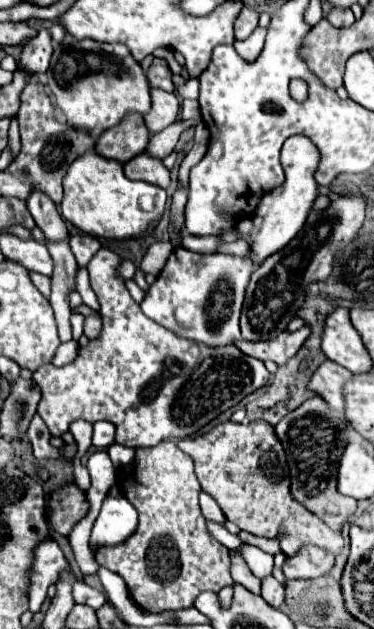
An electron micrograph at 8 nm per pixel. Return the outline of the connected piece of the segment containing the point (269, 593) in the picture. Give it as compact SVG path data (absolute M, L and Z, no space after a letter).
M266 577L262 579L262 597L272 605L272 607L280 607L284 603L284 585L278 583L274 577Z

